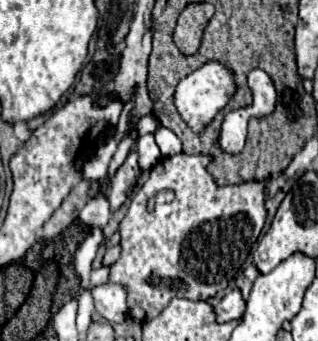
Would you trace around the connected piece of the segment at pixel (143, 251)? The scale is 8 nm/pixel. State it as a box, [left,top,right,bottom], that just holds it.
[110,154,266,322]

